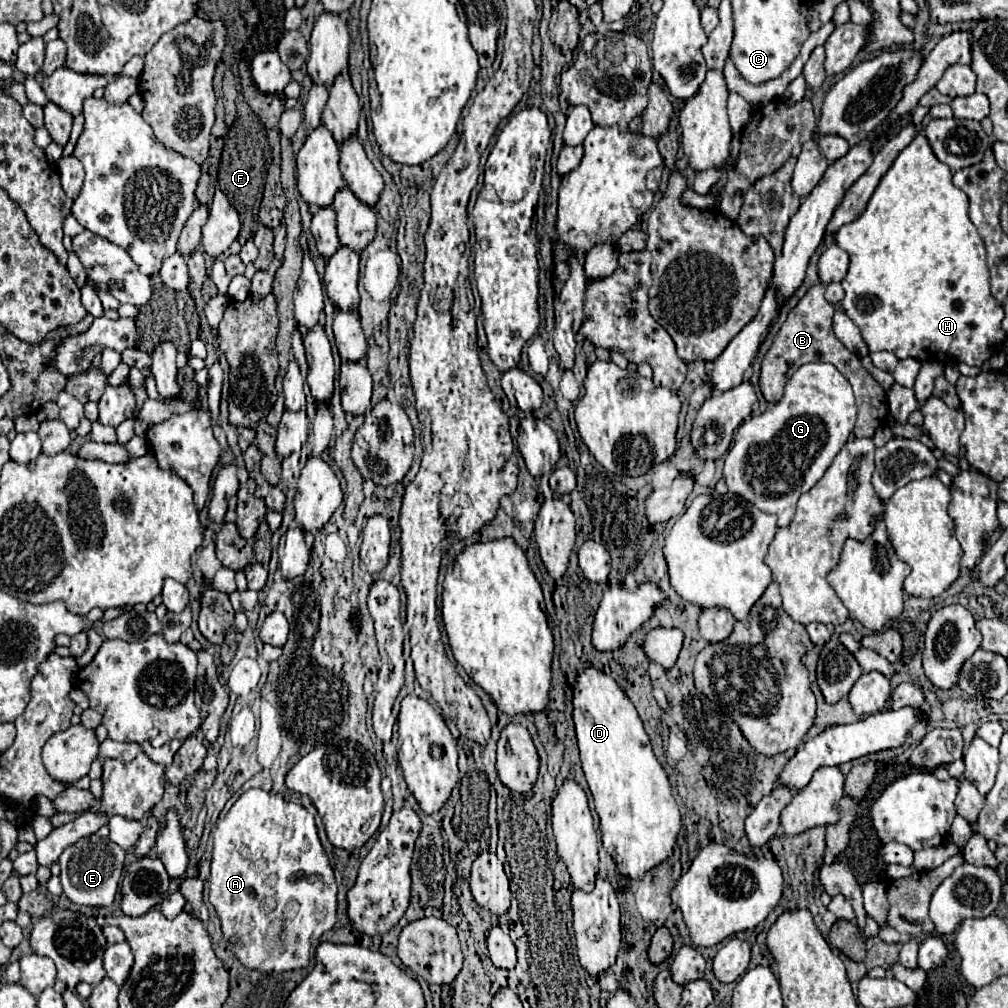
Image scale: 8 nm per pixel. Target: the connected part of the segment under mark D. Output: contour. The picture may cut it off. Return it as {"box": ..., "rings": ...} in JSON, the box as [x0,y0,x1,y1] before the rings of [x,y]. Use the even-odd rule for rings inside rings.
{"box":[572,666,680,878],"rings":[[[594,666],[584,668],[584,672],[576,676],[572,706],[574,706],[572,718],[576,726],[580,762],[594,798],[596,812],[600,816],[602,844],[616,862],[616,868],[624,876],[642,878],[646,870],[658,866],[672,854],[676,836],[680,832],[680,812],[672,796],[668,776],[652,752],[650,738],[642,726],[642,720],[638,718],[634,704],[630,702],[630,698],[614,678],[610,678],[602,670],[596,670]]]}

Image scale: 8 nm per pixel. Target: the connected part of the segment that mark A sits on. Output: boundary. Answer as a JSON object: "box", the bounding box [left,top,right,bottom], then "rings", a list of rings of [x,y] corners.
{"box":[210,790,336,972],"rings":[[[264,790],[244,792],[214,830],[210,904],[222,922],[224,940],[236,958],[250,970],[286,972],[306,968],[310,948],[336,924],[336,880],[320,844],[314,816],[300,804]]]}

